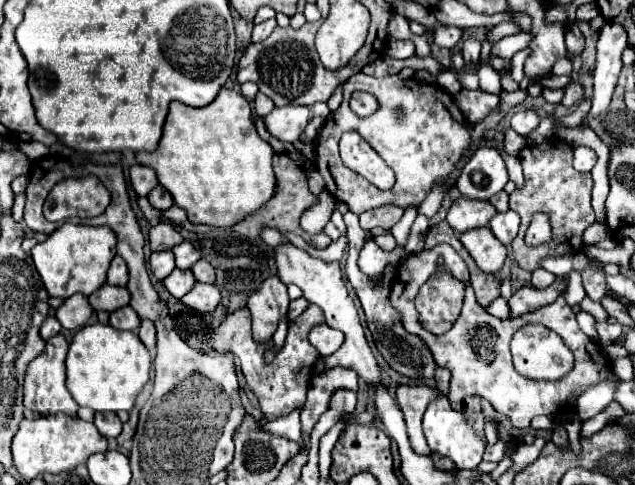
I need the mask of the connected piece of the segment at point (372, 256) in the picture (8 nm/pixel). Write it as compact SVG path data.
M369 239L361 253L359 253L359 269L365 273L365 275L377 275L383 271L383 267L387 263L401 263L405 259L405 251L395 247L391 253L385 253L383 249L377 247L377 243L373 239Z

